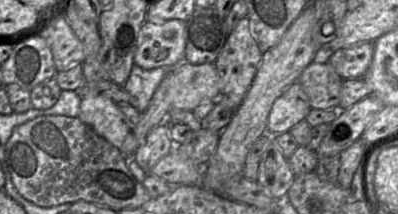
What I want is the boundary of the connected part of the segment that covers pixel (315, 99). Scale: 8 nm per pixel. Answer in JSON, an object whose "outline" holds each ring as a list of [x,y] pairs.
{"outline":[[[312,62],[298,81],[312,109],[338,110],[343,79],[329,62]]]}

